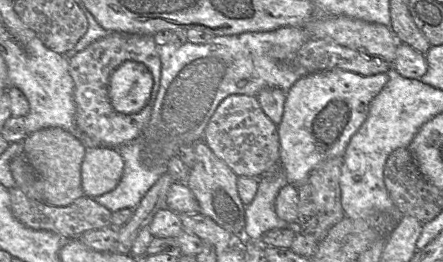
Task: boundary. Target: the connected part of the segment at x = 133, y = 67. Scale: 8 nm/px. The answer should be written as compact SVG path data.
M127 60L112 73L109 97L113 108L123 114L133 114L144 108L151 96L153 77L143 63Z

